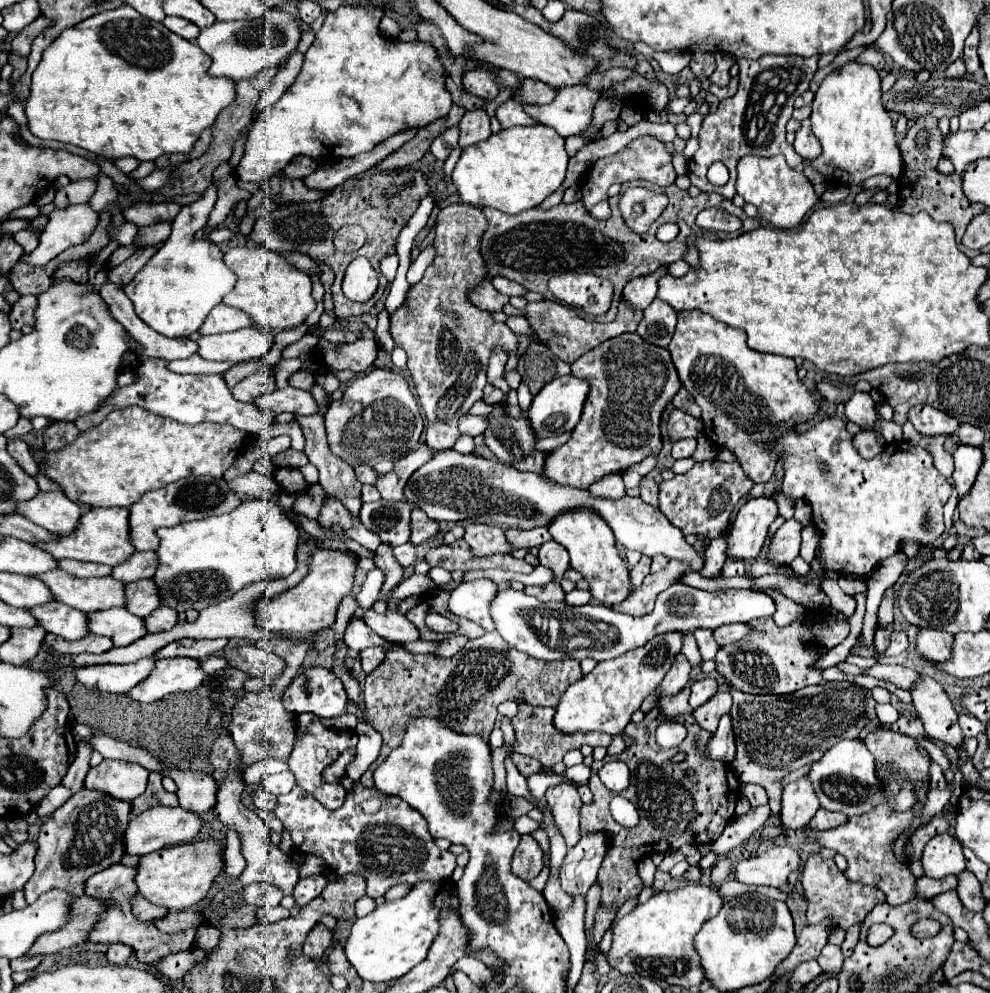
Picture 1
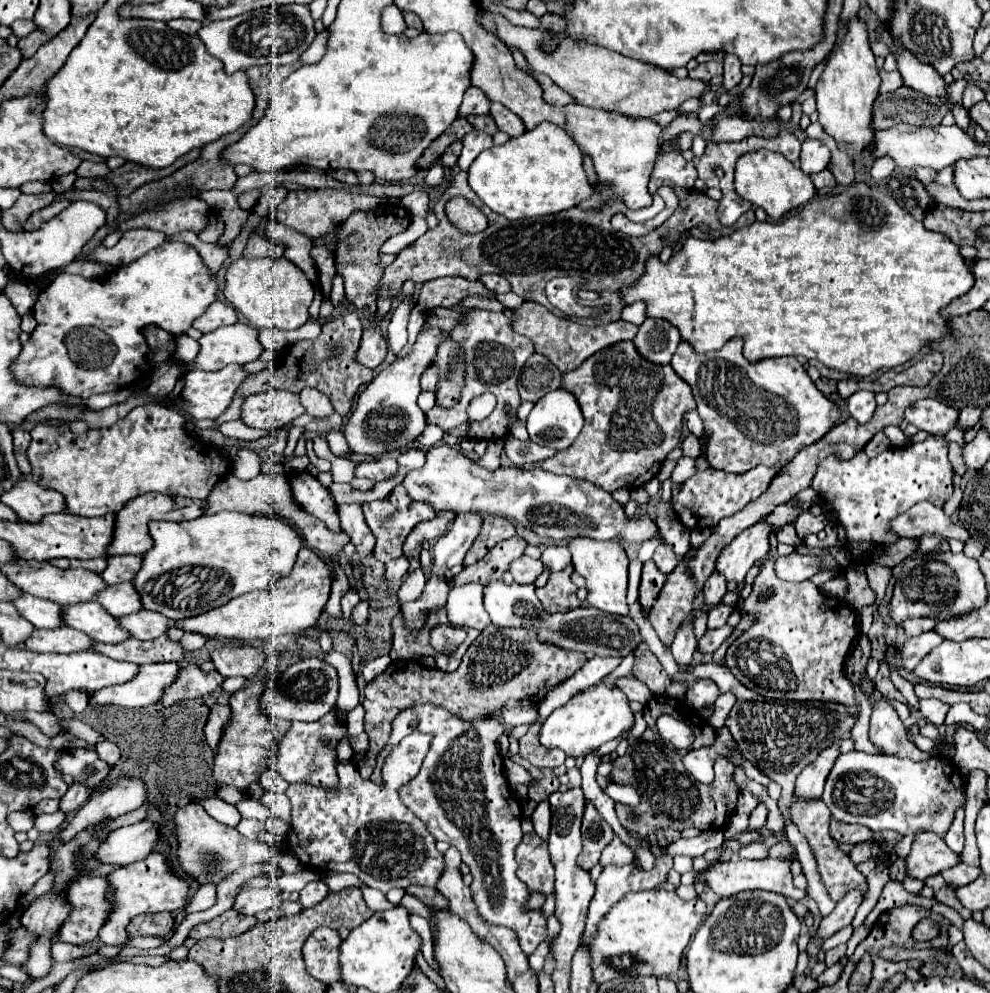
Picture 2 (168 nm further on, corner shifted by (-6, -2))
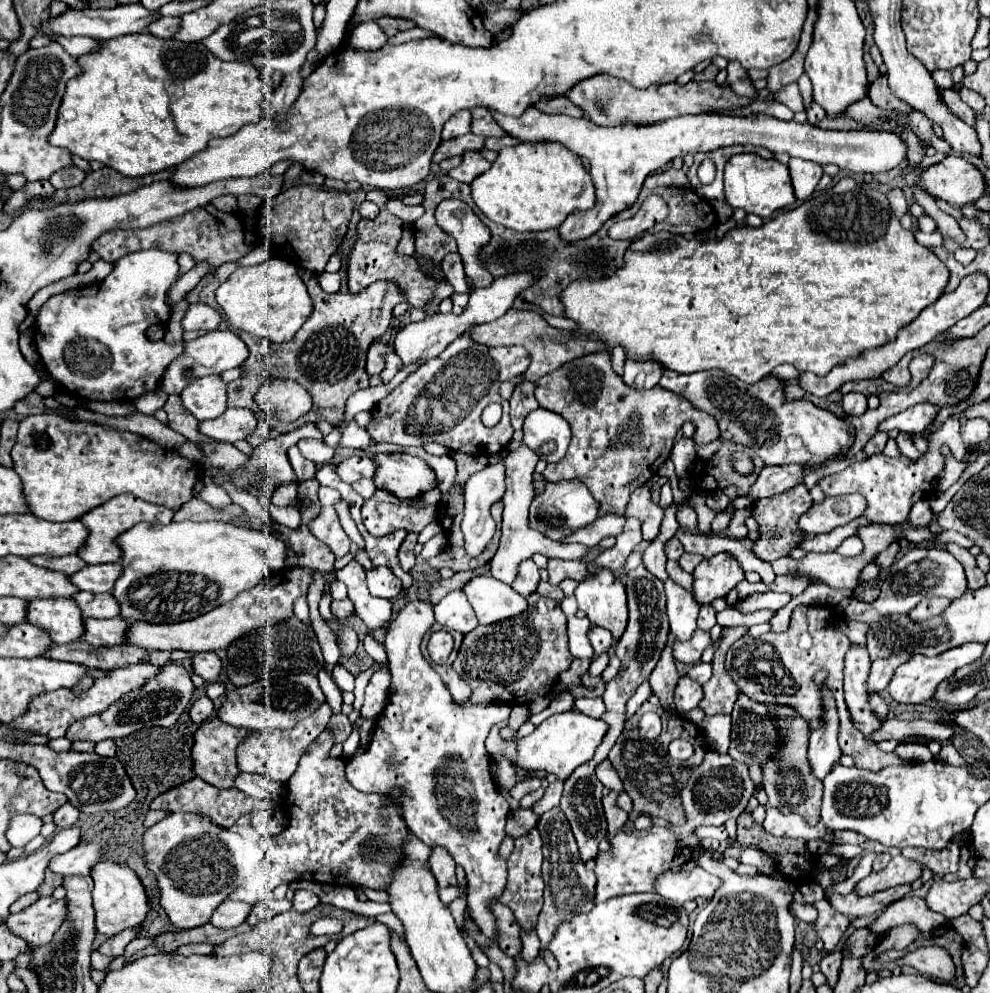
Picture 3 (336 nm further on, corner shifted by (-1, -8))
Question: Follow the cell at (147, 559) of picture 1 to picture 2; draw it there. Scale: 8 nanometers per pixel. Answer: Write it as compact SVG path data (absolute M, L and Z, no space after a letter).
M112 556L106 558L108 566L100 574L106 584L118 584L118 582L130 582L134 578L134 572L138 572L138 566L142 564L140 556Z

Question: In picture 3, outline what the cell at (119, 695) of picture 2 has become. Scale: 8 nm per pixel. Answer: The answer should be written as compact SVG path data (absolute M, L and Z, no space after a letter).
M133 664L133 666L111 670L109 676L99 678L81 696L73 696L71 690L55 690L55 692L49 692L49 694L41 694L37 698L33 698L33 702L29 704L29 710L21 718L11 722L9 728L23 730L23 732L33 732L33 734L45 734L47 738L61 738L73 722L77 722L77 720L81 720L89 714L99 714L101 710L107 710L113 702L119 702L119 698L129 694L129 690L137 690L137 686L145 686L145 682L149 678L153 678L153 674L157 674L157 668L161 668L161 666Z

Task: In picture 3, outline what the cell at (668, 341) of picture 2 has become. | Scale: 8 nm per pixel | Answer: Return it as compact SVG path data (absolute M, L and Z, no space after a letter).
M625 360L623 380L631 388L653 388L657 386L663 370L657 366L657 362L629 362Z

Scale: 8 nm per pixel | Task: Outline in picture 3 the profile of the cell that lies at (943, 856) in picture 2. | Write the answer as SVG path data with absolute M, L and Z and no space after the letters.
M895 856L895 858L891 858L891 862L887 864L885 870L881 870L877 874L869 874L867 878L863 878L857 884L857 892L859 894L873 894L873 892L887 890L887 888L893 888L893 886L913 884L915 880L921 878L923 868L925 866L917 860Z

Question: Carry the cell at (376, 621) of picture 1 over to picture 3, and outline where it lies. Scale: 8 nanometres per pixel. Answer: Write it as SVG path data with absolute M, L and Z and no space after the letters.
M345 598L345 600L333 600L331 612L333 612L339 620L347 620L349 616L353 616L355 606L353 606L353 602L351 602L349 598Z

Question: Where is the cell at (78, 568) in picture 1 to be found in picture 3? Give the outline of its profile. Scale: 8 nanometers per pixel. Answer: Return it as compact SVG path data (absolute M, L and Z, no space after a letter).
M35 556L31 558L31 562L35 566L43 566L43 568L49 568L49 570L59 570L59 572L65 572L65 574L75 574L79 568L85 566L85 562L81 562L79 556L63 556L63 558L49 558L49 556Z

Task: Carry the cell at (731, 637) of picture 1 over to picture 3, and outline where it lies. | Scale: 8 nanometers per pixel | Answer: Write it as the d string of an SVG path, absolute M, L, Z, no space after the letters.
M697 630L689 642L675 642L673 656L683 664L697 664L701 660L703 650L711 644L711 634Z

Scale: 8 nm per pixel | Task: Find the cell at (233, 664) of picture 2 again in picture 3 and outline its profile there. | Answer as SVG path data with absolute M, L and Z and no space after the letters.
M199 652L193 656L193 670L207 682L217 682L221 678L221 660L215 652Z

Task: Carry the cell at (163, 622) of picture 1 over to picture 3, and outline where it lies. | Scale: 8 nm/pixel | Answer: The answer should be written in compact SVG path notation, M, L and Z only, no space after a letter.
M121 616L109 620L85 618L83 640L93 646L121 646L125 644L125 630L129 630L129 620Z

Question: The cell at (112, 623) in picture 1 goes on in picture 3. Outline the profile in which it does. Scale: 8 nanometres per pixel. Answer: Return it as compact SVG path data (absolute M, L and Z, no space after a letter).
M71 598L33 600L29 602L29 622L45 630L55 644L69 644L81 640L85 632L83 614Z

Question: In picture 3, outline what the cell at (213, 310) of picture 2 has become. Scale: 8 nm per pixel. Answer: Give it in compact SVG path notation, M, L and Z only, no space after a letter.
M191 304L181 326L183 330L217 330L221 324L221 314L205 304Z

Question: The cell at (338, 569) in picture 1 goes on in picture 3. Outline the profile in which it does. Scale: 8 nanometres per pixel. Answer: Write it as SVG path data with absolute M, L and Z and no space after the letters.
M285 568L265 580L261 580L253 590L241 592L233 602L221 604L217 610L203 614L199 618L177 622L177 624L147 624L133 622L127 632L127 644L141 646L147 650L185 650L185 652L207 652L227 648L229 642L241 638L241 634L251 634L261 626L277 626L293 616L293 604L297 598L307 596L313 576L305 568Z

